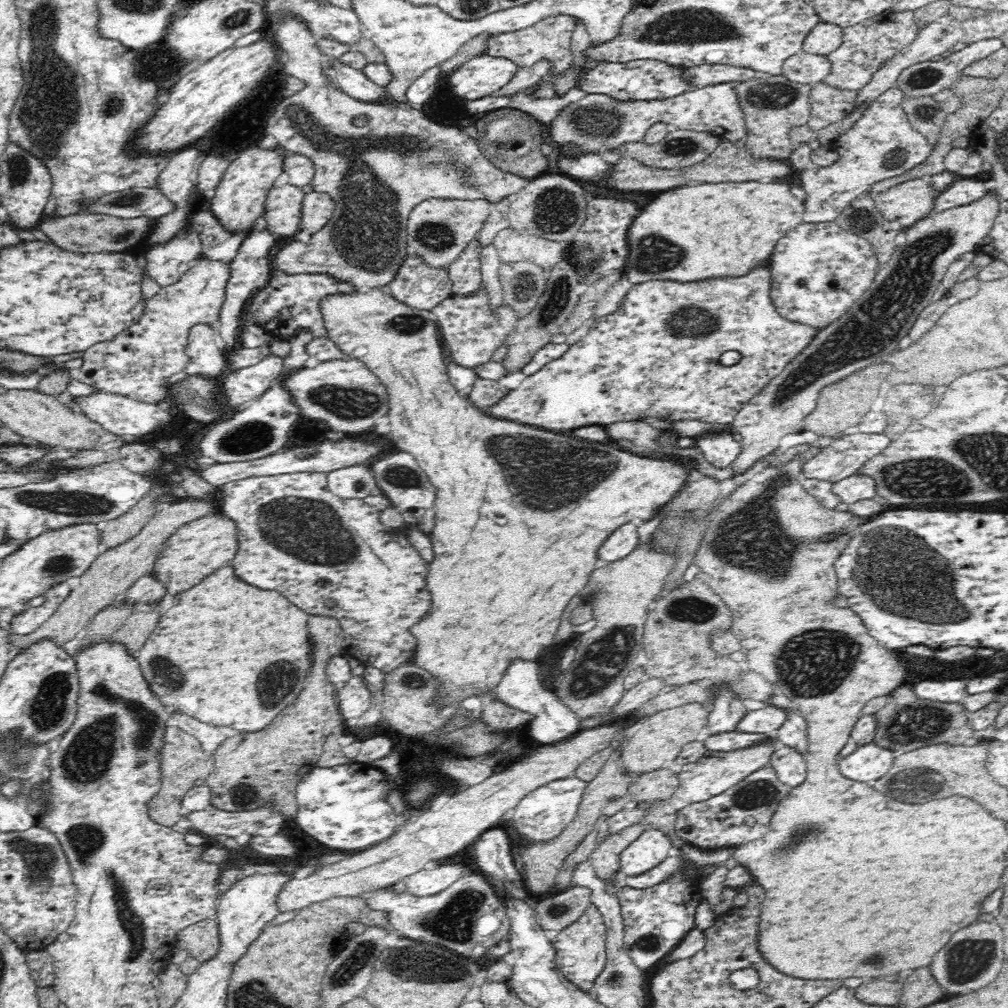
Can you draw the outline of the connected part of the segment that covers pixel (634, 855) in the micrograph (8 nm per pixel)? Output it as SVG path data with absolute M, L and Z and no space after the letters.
M649 828L620 854L620 868L626 876L640 876L669 858L672 842L660 830Z

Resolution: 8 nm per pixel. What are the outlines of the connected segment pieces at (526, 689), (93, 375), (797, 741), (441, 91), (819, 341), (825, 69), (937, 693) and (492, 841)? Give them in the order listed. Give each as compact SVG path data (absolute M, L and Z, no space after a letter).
M516 660L510 670L506 672L506 676L502 678L502 686L498 686L494 690L496 700L510 704L512 708L518 708L528 715L534 716L534 720L529 721L528 725L523 728L528 739L534 740L534 744L556 744L572 734L580 731L580 718L577 717L548 686L542 686L542 678L540 678L540 666L534 662L524 662L524 660Z
M205 256L198 258L176 284L161 287L156 296L146 301L146 312L136 326L128 328L126 332L122 332L118 338L110 342L102 342L85 350L84 362L76 371L76 378L108 394L118 394L134 400L166 406L174 394L172 386L176 384L176 379L182 379L186 375L185 369L191 362L186 352L190 330L198 324L201 326L206 324L213 330L220 325L220 312L226 300L225 290L230 277L230 262L212 260Z
M787 711L785 723L776 731L774 738L780 746L790 747L805 758L808 752L807 722L800 711Z
M449 75L442 76L442 80L438 82L438 90L422 109L431 121L444 126L455 126L459 129L474 126L474 116L480 116L480 112L475 115L470 114L465 106L465 100L454 94L449 83Z
M990 184L988 192L980 196L978 200L943 210L933 217L924 217L917 220L911 227L904 229L906 242L902 246L897 246L891 259L880 267L872 286L858 300L858 304L854 304L850 312L846 312L846 316L838 318L834 324L820 330L816 338L812 340L812 344L803 350L800 356L796 356L781 374L771 380L738 411L730 424L732 432L737 432L743 439L740 443L740 454L731 464L734 476L744 474L759 460L770 455L779 446L778 442L787 434L801 432L804 429L803 420L816 408L818 392L824 386L851 376L862 368L870 367L870 364L878 362L884 354L894 352L898 348L898 342L909 334L908 330L916 322L922 308L929 305L928 302L932 300L950 264L960 255L979 252L983 247L985 238L990 234L995 218L998 216L1000 205L1001 201L997 197L997 192Z
M804 50L789 56L781 68L781 75L795 83L818 84L831 73L832 63L827 56L810 54Z
M922 680L914 686L914 692L926 700L934 702L963 702L967 694L967 682L964 680Z
M494 827L480 835L480 838L474 842L470 847L470 850L474 852L476 856L476 864L479 870L483 872L486 878L492 878L502 882L502 884L512 884L516 880L521 880L521 874L518 873L516 866L514 866L514 860L512 859L510 838L506 830L502 827Z

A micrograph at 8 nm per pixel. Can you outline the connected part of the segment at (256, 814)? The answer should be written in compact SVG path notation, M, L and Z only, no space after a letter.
M216 808L187 813L182 818L192 823L192 832L206 834L216 839L218 836L230 837L238 842L246 843L251 836L262 834L264 828L272 828L284 824L280 812L274 808L260 808L250 812L223 812Z

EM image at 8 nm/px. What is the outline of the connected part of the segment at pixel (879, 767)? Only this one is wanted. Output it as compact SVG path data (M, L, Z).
M872 742L856 747L852 754L838 760L838 770L849 780L872 784L892 768L894 755L894 751Z

